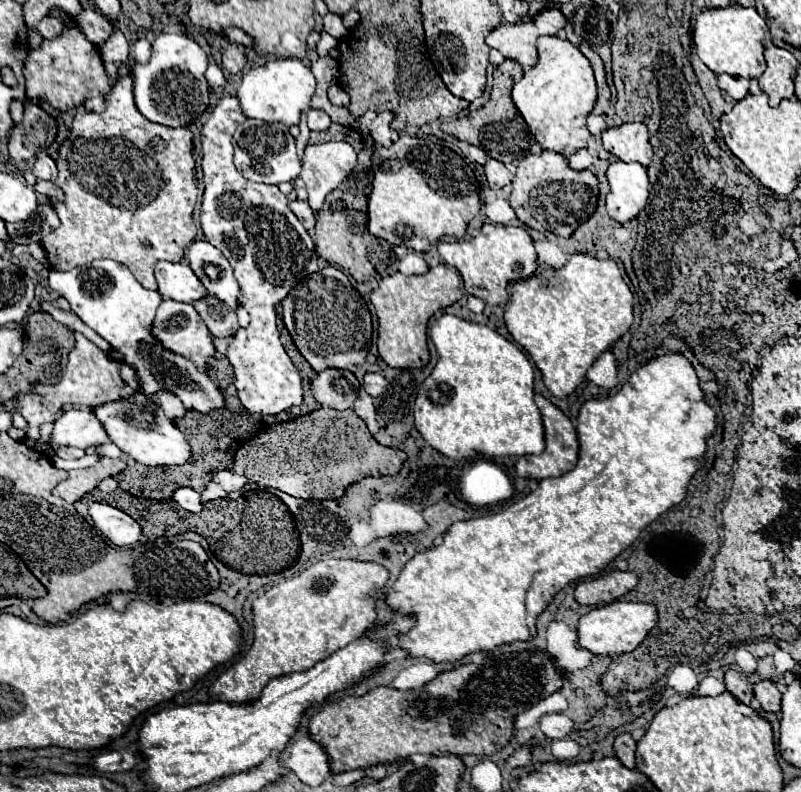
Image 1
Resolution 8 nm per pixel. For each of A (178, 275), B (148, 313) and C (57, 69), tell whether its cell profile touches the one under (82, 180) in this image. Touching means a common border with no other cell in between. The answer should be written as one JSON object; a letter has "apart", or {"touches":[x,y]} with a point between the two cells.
{"A":{"touches":[159,261]},"B":{"touches":[114,261]},"C":{"touches":[104,102]}}

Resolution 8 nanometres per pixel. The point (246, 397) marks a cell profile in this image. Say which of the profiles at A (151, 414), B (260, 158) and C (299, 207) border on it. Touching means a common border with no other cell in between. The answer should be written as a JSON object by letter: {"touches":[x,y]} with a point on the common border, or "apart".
{"A":"apart","B":{"touches":[238,168]},"C":{"touches":[297,217]}}

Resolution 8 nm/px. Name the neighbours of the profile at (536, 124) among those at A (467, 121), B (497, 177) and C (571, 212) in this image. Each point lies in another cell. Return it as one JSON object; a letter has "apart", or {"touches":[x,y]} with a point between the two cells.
{"A":{"touches":[516,105]},"B":"apart","C":{"touches":[557,152]}}

